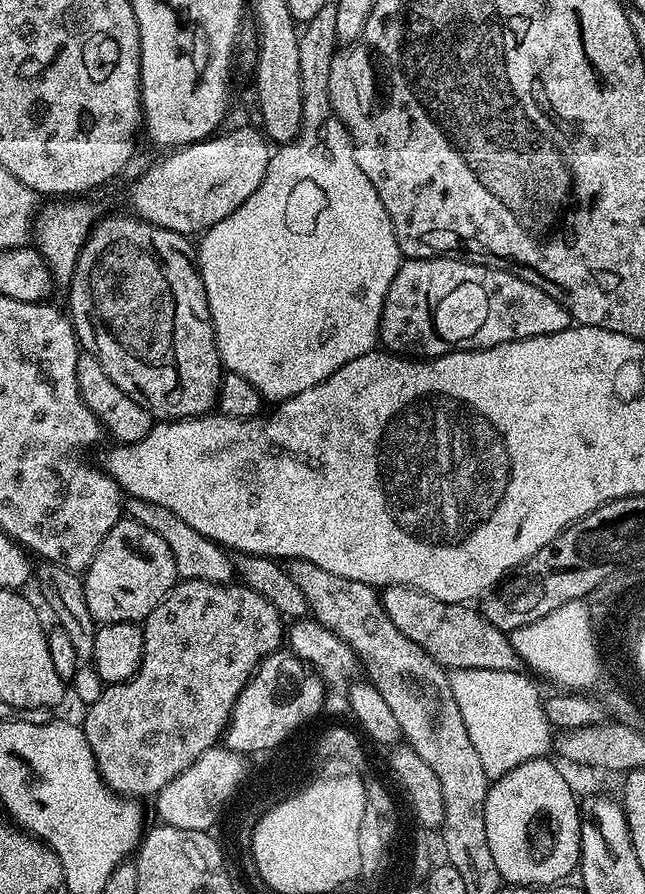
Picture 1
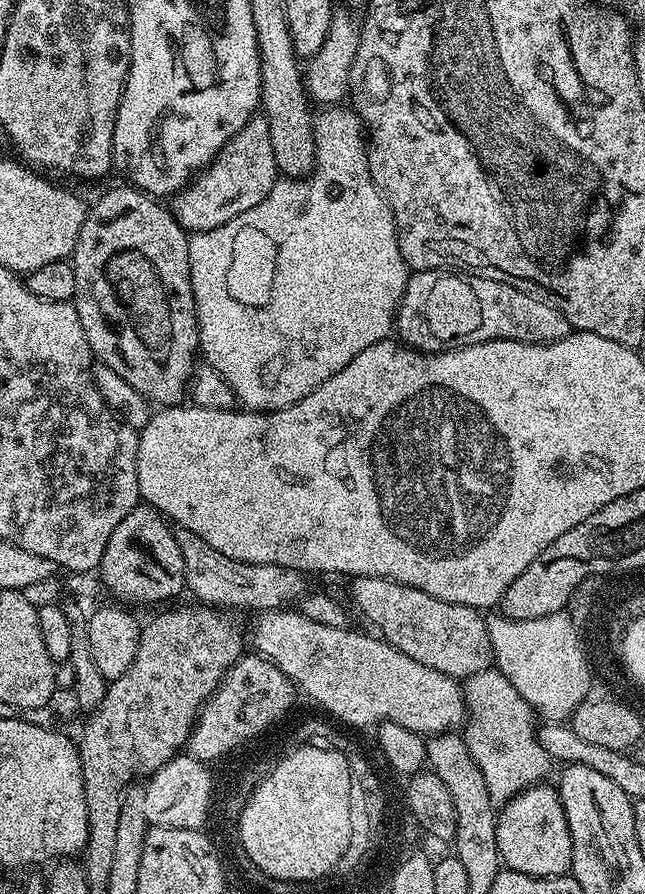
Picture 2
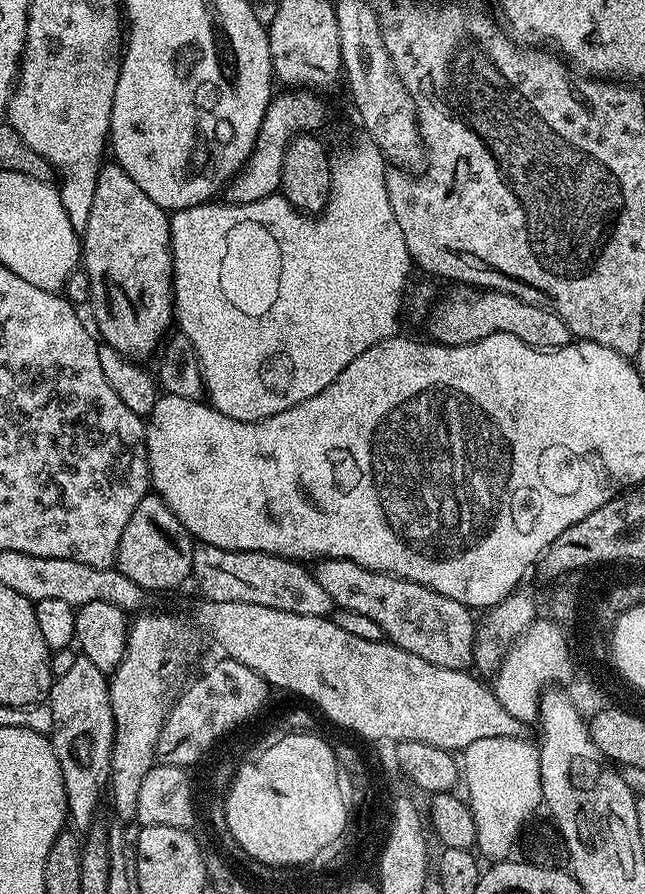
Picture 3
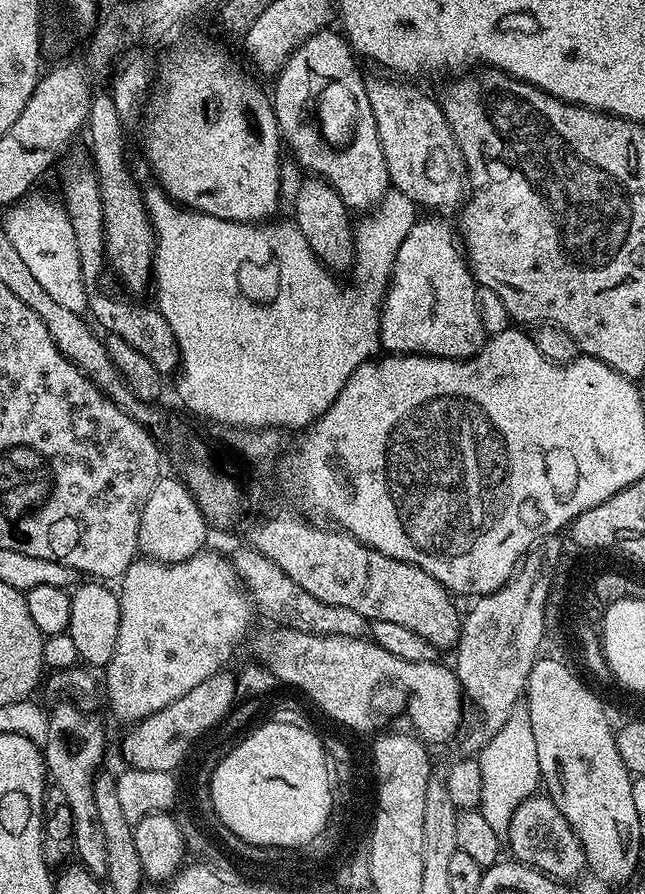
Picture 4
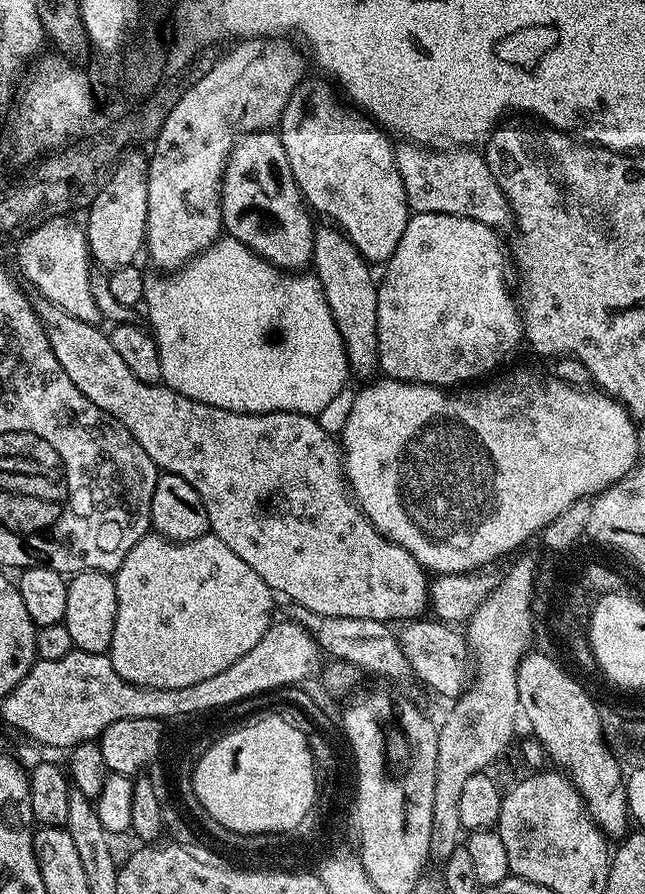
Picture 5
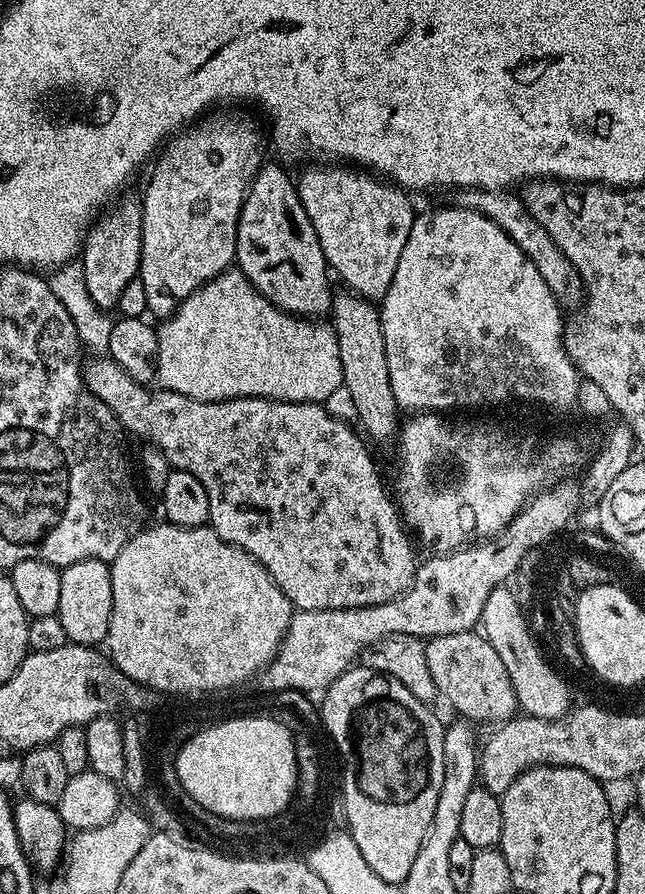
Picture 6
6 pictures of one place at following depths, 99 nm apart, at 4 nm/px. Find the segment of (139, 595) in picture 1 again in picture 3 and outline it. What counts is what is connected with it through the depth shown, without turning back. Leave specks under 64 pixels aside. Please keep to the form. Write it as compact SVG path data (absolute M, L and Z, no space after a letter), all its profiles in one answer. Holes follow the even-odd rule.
M149 494L138 502L130 522L122 532L122 542L118 546L115 567L120 569L130 582L149 593L164 592L167 588L176 588L192 574L192 536L178 522L176 515L168 509L161 496Z

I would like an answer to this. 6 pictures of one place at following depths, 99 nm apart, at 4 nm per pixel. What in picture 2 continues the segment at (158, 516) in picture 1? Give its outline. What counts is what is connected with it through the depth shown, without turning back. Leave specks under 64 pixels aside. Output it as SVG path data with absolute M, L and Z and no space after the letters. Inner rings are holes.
M176 528L176 541L178 550L182 550L182 566L184 567L184 587L190 593L193 592L195 599L205 602L210 606L217 606L221 609L232 610L234 608L253 608L253 613L259 614L274 608L284 608L297 603L305 595L304 588L305 573L293 568L279 568L273 564L251 564L250 562L238 562L238 558L226 558L214 546L209 546L207 542L202 542L198 534L194 534L185 528Z

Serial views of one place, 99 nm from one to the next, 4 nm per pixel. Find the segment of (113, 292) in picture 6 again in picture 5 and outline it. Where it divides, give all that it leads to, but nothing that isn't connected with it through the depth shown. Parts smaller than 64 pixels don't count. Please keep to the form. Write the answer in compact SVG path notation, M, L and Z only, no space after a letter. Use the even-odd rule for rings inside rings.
M128 150L117 162L116 168L110 174L110 180L102 187L98 196L86 209L88 224L86 223L86 235L88 238L88 254L91 263L100 270L113 270L115 268L135 265L136 255L141 255L146 244L148 234L148 156L145 153Z

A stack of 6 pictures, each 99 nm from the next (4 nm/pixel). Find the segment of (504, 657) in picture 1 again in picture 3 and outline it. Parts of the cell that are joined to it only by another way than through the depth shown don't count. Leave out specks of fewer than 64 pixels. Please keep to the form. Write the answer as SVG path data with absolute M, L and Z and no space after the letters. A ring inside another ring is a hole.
M321 559L316 566L314 575L318 586L330 594L333 605L378 622L385 637L397 648L418 654L418 658L434 662L434 666L446 666L446 670L465 670L472 664L477 621L472 620L473 609L462 602L418 586L418 582L363 568L353 560Z

